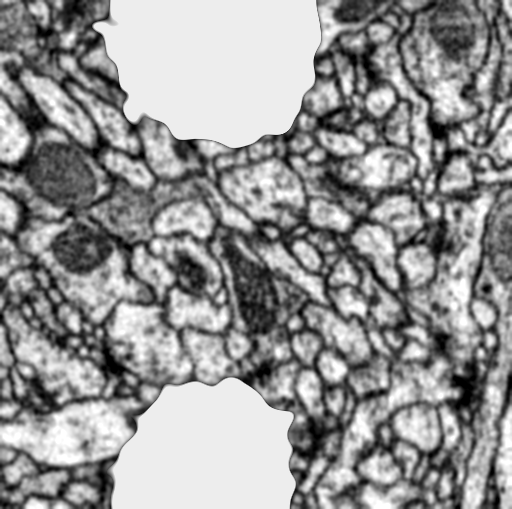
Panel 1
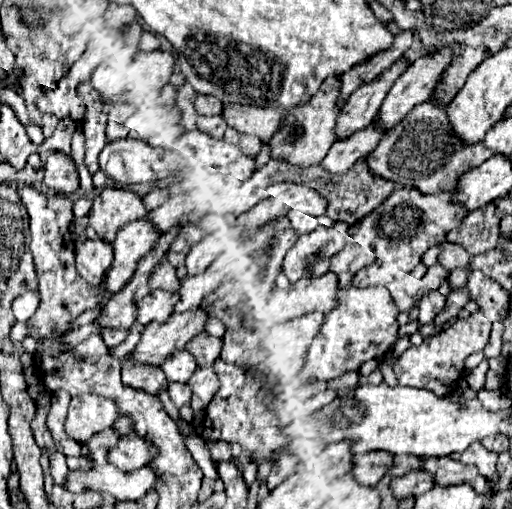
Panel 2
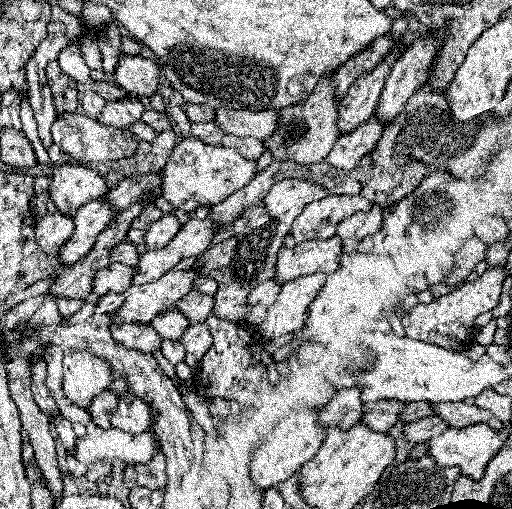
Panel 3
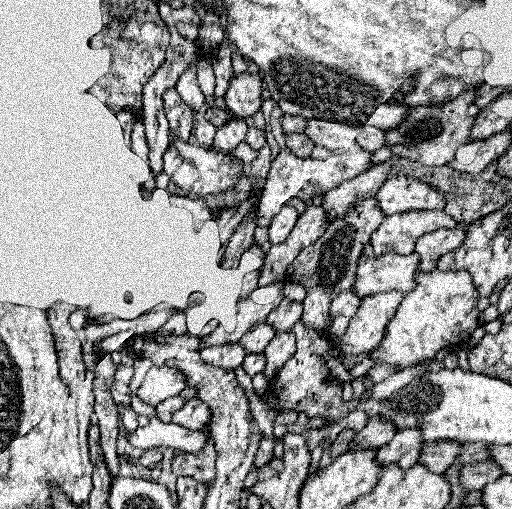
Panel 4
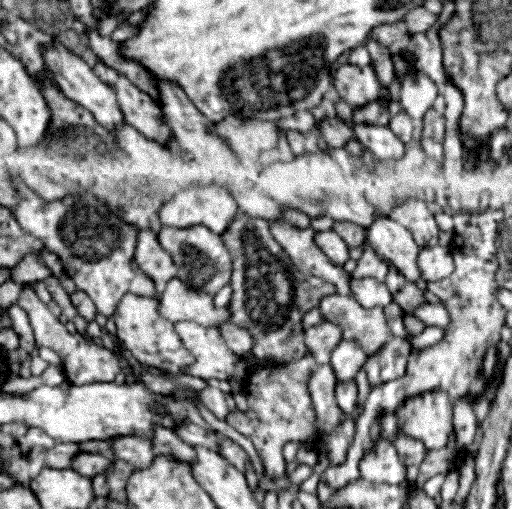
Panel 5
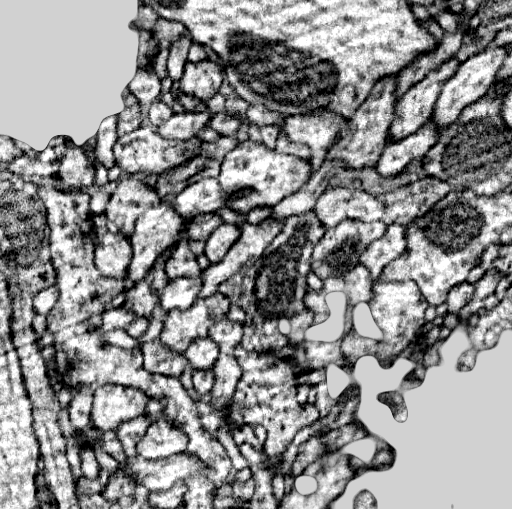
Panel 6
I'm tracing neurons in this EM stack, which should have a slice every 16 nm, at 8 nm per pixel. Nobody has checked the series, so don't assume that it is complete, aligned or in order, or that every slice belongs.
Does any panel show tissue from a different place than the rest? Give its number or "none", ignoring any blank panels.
none

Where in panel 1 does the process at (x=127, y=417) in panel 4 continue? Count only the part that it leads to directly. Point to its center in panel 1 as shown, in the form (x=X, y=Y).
(x=445, y=484)

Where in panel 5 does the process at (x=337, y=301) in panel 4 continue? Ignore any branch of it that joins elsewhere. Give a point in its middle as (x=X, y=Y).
(x=237, y=341)

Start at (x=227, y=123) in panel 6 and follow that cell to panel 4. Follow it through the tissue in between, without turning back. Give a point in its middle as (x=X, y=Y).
(x=256, y=139)

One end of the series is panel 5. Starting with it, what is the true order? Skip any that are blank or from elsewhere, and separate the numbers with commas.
5, 6, 1, 2, 3, 4

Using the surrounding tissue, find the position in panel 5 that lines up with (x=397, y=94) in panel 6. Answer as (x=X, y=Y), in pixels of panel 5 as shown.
(x=161, y=101)

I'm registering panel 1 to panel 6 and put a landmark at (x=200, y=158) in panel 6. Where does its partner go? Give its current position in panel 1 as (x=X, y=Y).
(x=324, y=178)

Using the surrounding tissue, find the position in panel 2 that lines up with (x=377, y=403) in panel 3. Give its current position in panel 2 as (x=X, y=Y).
(x=365, y=456)

